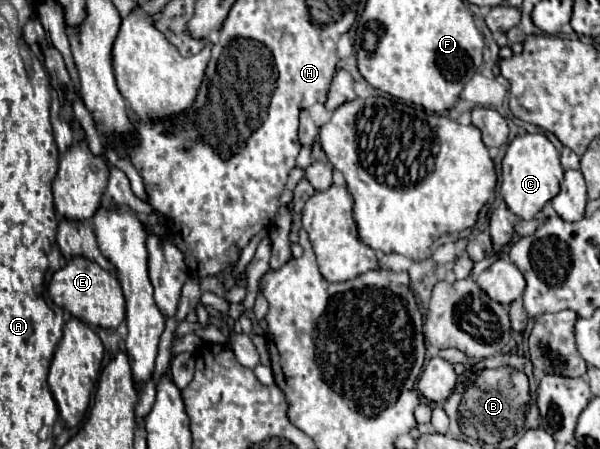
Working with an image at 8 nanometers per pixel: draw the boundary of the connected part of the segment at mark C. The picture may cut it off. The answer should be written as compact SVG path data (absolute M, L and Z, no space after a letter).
M526 133L526 135L518 135L504 159L502 159L502 197L508 205L508 209L518 215L520 219L532 219L538 211L542 211L542 207L558 195L560 191L560 183L564 177L564 167L560 165L560 153L556 151L556 147L546 139L546 135L542 133Z

